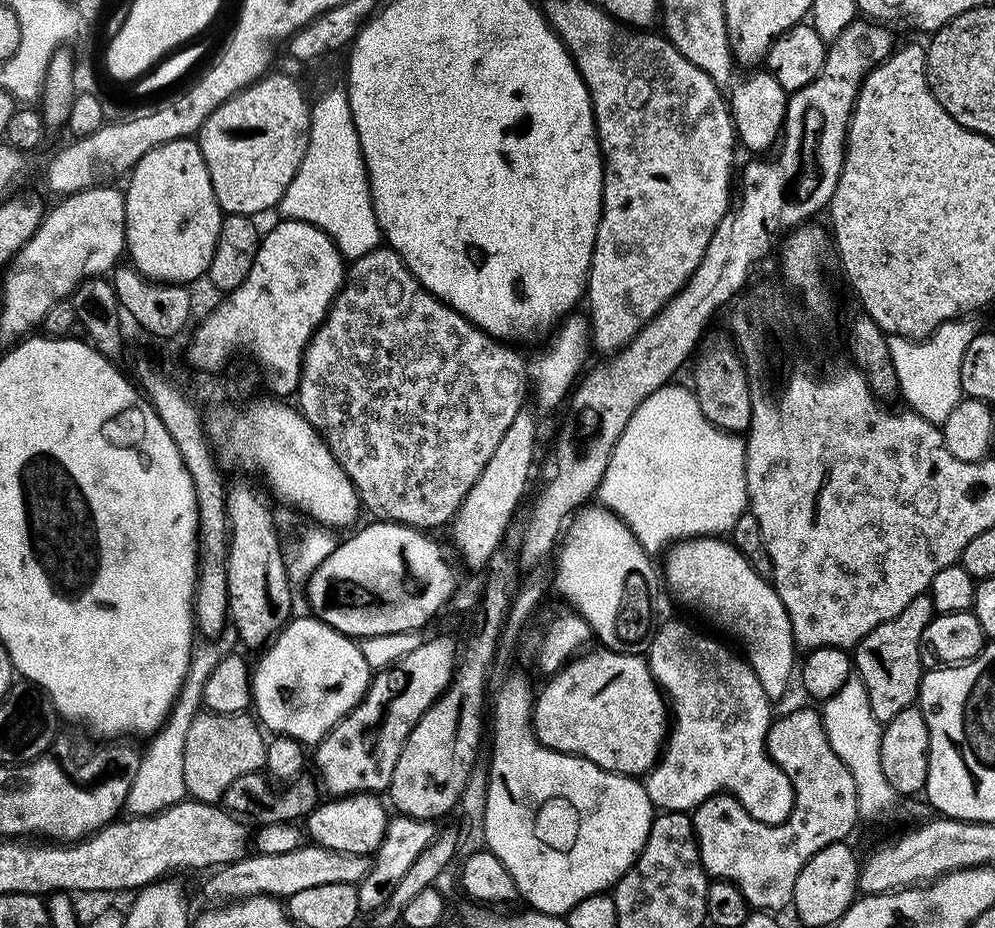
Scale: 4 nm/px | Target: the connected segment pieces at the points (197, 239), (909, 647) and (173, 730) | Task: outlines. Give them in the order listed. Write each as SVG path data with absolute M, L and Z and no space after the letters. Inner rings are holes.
M195 139L175 140L174 142L166 142L162 146L154 146L154 150L150 150L146 154L142 154L142 158L133 168L130 169L130 177L128 188L124 192L125 198L125 242L126 256L130 258L131 267L137 268L147 280L158 280L162 284L182 284L191 285L191 280L196 280L207 273L210 266L210 258L214 258L214 246L218 242L218 234L220 233L220 222L222 213L220 204L216 201L214 194L214 186L210 182L210 170L206 170L206 158L202 158L202 150L199 143Z
M925 594L914 598L902 614L885 624L879 624L866 638L862 638L854 649L854 672L866 686L870 698L870 710L881 725L888 724L894 714L913 707L920 695L920 678L922 665L918 654L918 642L922 630L930 626L934 609L931 596Z
M200 640L193 645L190 666L179 694L164 720L163 726L150 739L147 750L141 753L138 772L130 786L124 808L134 816L152 816L187 797L184 782L184 743L196 715L201 711L207 678L224 655L214 640Z

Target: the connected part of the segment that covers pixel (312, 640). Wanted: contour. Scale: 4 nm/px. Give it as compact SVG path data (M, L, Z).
M297 615L295 618L289 620L288 623L276 633L271 643L269 643L267 647L259 653L259 655L261 654L260 661L258 661L257 664L254 664L254 667L251 669L252 701L250 704L253 709L256 707L256 710L254 709L254 716L256 720L259 721L259 723L263 725L269 733L289 736L292 739L300 741L305 746L315 746L320 743L322 737L326 735L326 733L330 731L331 728L333 728L345 714L356 708L360 699L368 692L368 686L372 683L374 672L373 669L369 668L366 658L362 654L359 643L357 643L353 637L343 636L341 632L334 630L315 615L307 615L308 616Z

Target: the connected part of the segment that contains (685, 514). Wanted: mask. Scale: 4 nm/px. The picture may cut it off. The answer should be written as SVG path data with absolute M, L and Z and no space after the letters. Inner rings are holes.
M669 382L664 387L654 390L654 394L650 394L644 399L634 410L630 422L626 422L626 430L622 430L622 434L610 454L610 462L606 466L606 474L599 486L599 503L603 507L609 508L632 531L636 541L649 554L655 554L659 548L661 550L667 549L681 540L690 540L697 536L719 537L721 534L731 533L734 522L738 522L738 518L749 507L748 487L746 486L746 474L744 473L744 445L745 441L739 435L724 432L721 428L714 427L708 421L706 414L702 414L702 406L698 406L695 391L691 387L679 388L676 382Z

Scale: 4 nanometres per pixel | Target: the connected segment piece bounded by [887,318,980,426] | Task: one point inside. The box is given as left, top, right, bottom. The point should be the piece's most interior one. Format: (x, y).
(929, 371)

